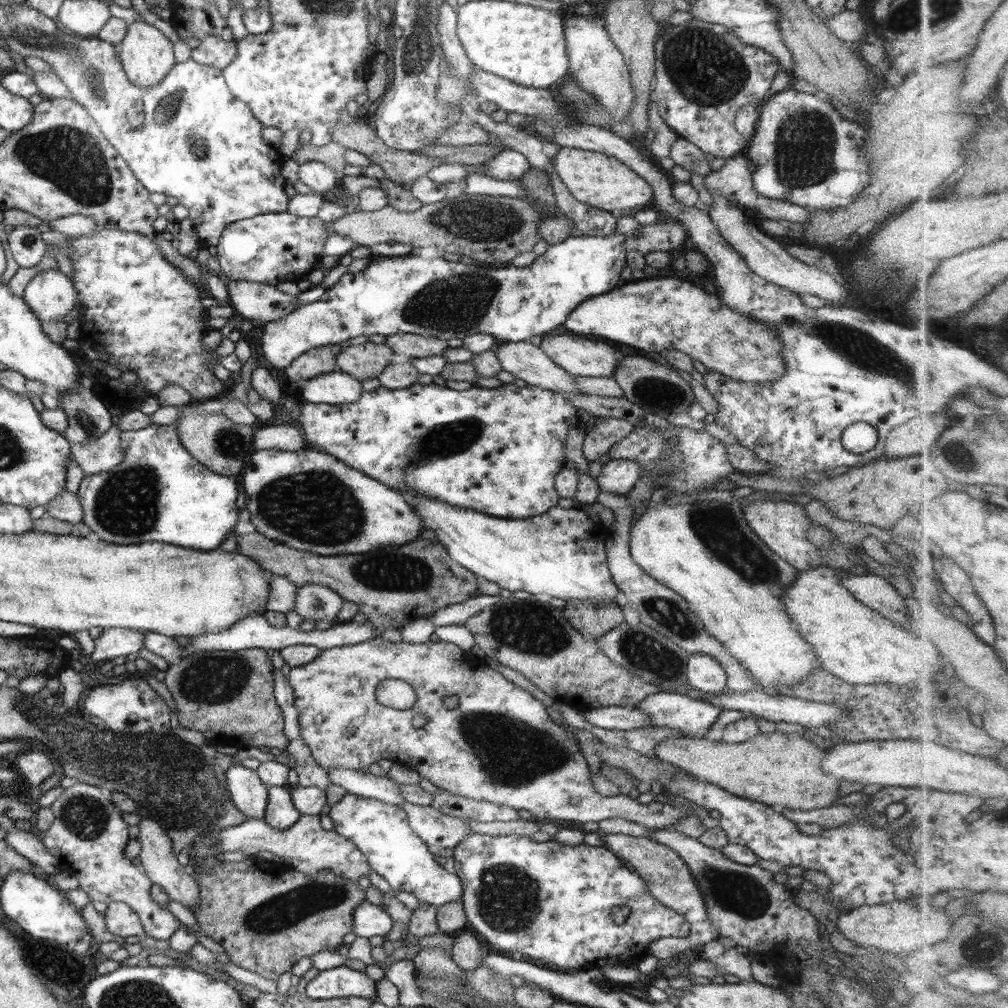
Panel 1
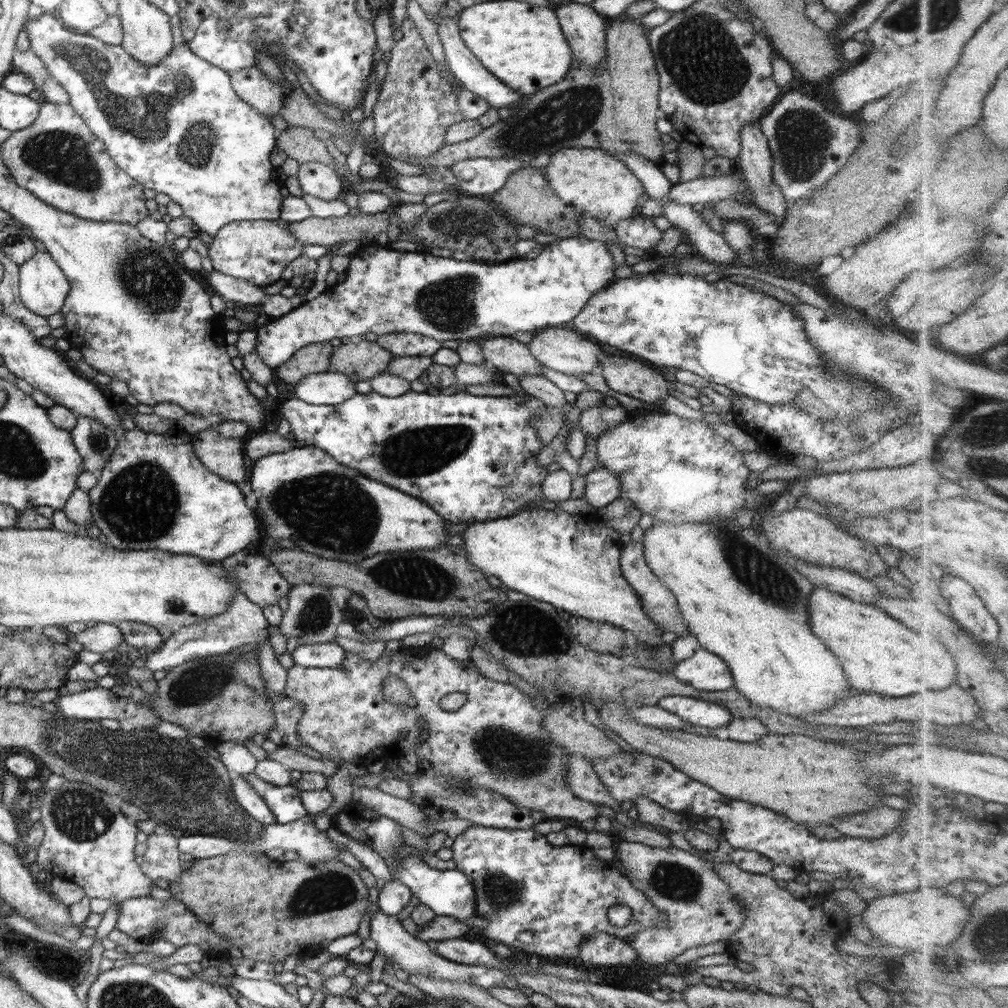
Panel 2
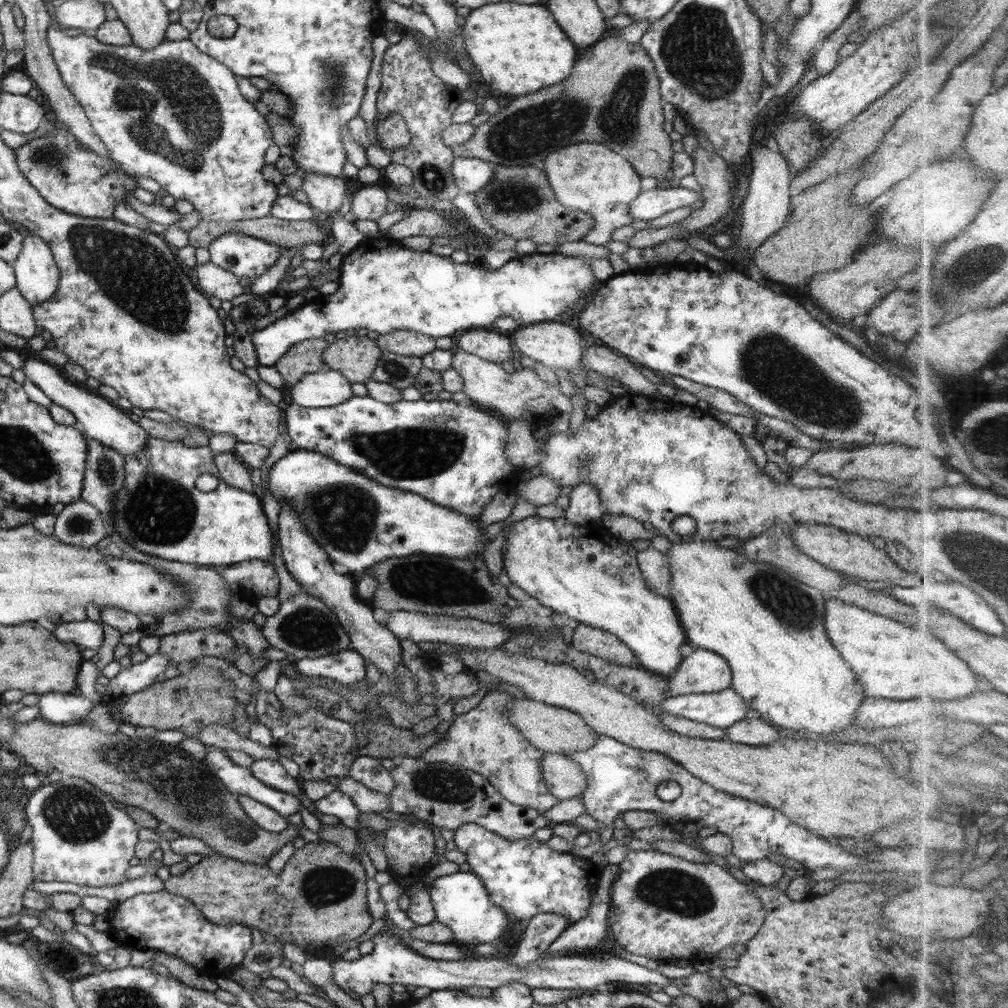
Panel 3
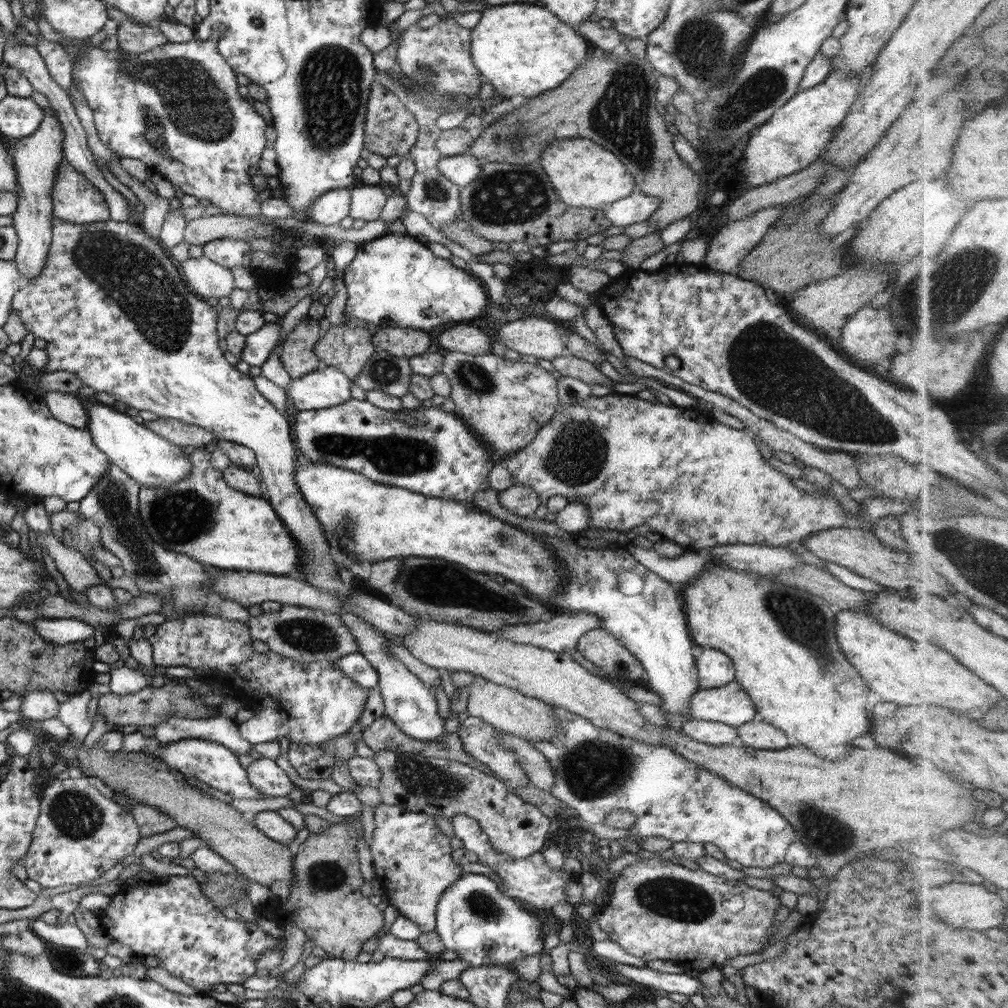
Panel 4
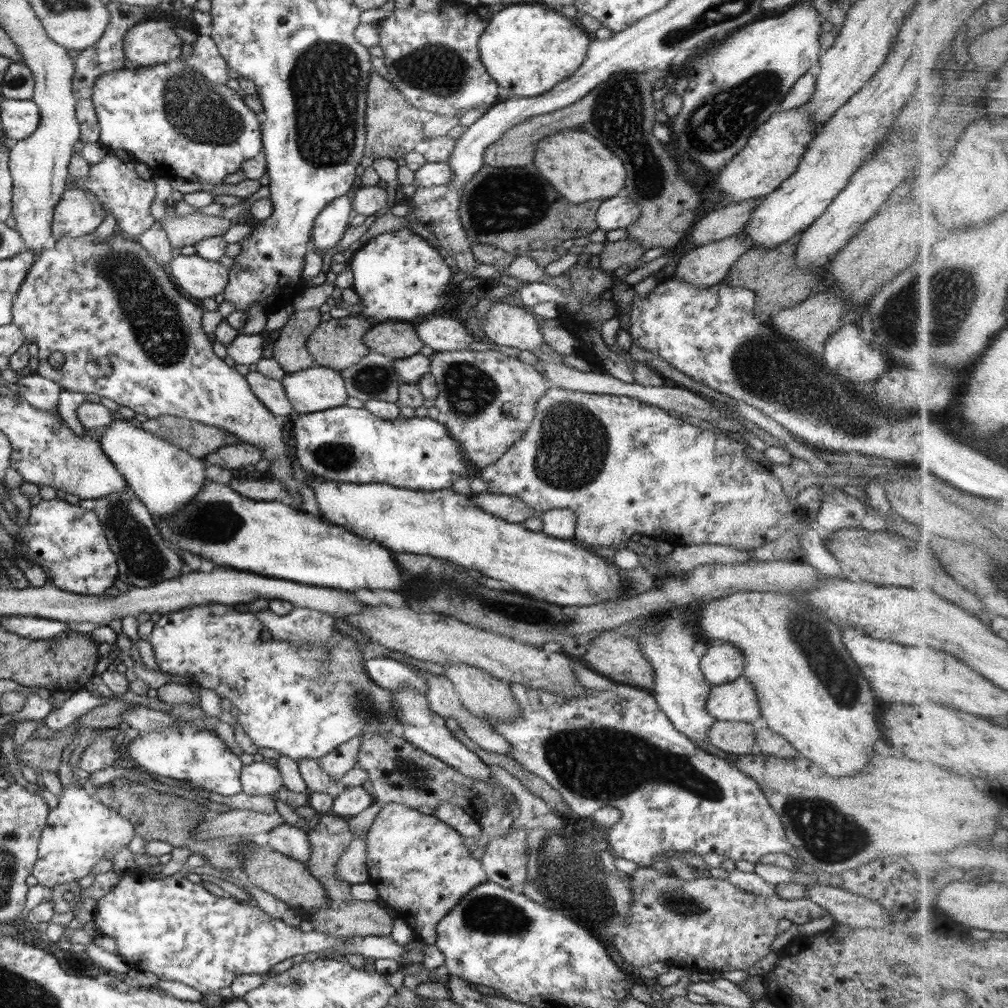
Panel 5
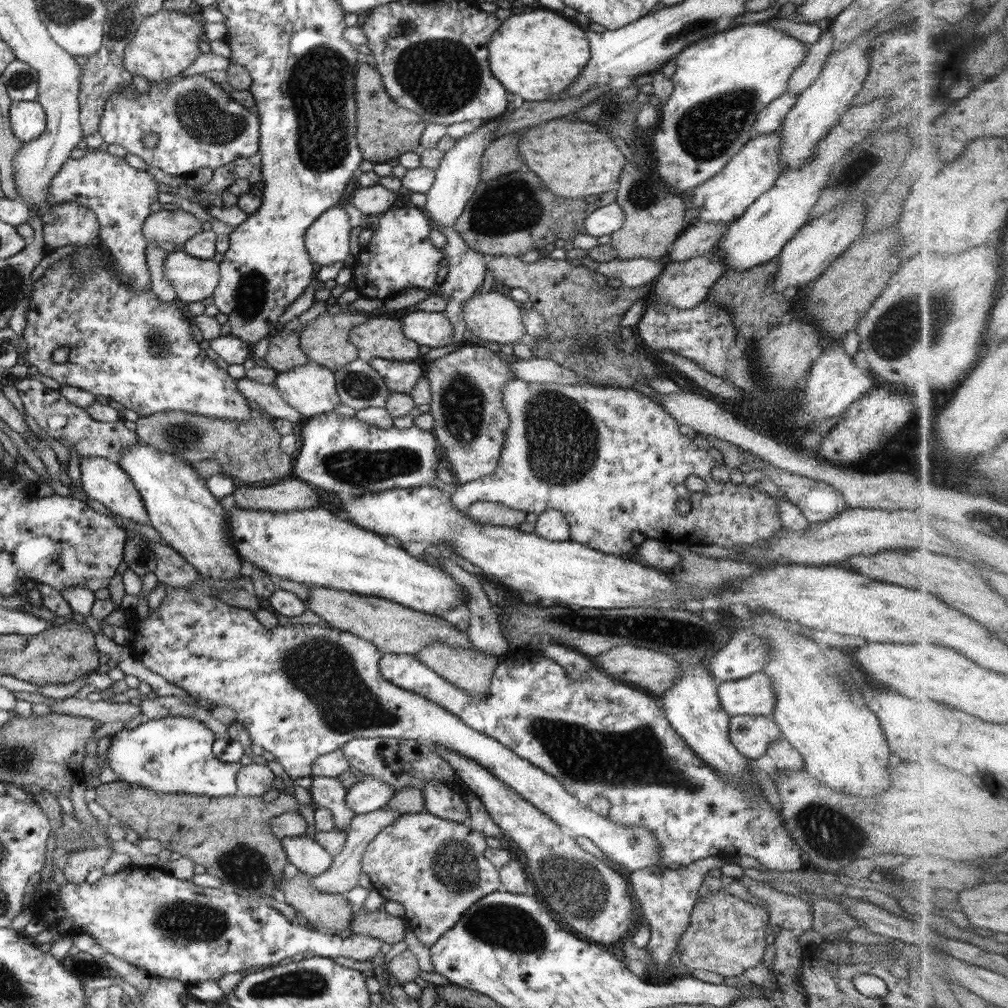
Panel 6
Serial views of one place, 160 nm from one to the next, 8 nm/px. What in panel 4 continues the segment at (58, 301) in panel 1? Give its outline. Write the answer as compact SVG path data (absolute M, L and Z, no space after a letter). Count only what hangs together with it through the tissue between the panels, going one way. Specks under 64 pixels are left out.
M34 92L30 98L42 108L44 118L34 132L34 135L22 138L14 145L14 149L8 147L12 153L12 162L15 164L16 179L19 182L17 192L17 209L13 216L12 228L16 229L19 236L17 255L13 260L18 264L20 274L26 281L33 280L43 274L43 268L47 264L47 255L51 248L52 221L54 217L54 204L51 190L55 183L56 174L60 172L60 164L64 162L63 145L64 131L60 121L56 119L56 113L50 108L50 103L44 94Z

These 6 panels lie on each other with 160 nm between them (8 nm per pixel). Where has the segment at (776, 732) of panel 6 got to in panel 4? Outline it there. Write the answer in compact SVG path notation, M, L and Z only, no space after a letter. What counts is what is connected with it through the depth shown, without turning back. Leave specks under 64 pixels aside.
M688 720L682 724L682 732L692 740L714 746L732 745L739 747L744 745L743 740L740 740L736 732L736 727L708 720Z

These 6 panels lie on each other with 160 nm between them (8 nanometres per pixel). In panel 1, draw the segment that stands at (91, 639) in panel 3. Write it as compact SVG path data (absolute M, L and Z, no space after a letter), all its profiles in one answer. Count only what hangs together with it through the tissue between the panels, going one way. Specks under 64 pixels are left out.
M107 628L94 640L91 660L108 661L116 657L134 658L144 647L144 634L126 628Z

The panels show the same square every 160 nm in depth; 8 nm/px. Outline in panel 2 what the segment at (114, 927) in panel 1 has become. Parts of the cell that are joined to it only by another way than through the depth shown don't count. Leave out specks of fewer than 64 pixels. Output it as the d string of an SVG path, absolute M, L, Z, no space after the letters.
M141 896L140 898L123 900L119 906L120 913L115 929L123 931L124 934L128 934L132 938L145 939L150 943L164 940L176 945L177 948L185 944L197 944L207 954L210 952L223 954L223 948L231 945L225 938L218 936L211 928L200 922L196 915L184 906L184 903L174 897L168 900L156 900L151 896Z

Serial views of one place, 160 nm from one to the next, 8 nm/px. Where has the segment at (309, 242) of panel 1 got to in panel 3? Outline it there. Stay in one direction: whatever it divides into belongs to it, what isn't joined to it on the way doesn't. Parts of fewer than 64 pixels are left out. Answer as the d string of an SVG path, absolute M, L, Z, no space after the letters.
M228 232L208 246L210 262L236 275L255 279L264 274L283 253L283 247L246 236Z

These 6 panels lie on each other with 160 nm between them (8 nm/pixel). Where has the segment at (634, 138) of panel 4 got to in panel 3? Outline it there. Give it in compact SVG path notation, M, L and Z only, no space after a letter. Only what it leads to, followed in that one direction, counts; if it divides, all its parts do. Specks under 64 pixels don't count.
M608 33L580 53L568 78L512 100L498 114L491 115L489 120L475 128L475 134L468 142L457 144L451 150L455 158L478 158L495 166L536 166L544 164L538 161L546 161L552 151L574 143L604 144L628 160L640 177L663 181L671 177L674 155L663 105L655 64L648 53L638 43L626 42Z

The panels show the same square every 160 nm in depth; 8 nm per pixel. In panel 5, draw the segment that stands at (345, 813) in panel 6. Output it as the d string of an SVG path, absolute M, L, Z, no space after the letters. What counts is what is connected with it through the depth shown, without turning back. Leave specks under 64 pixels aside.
M303 758L298 762L298 770L305 780L308 792L320 791L335 799L344 790L344 786L334 780L327 772L322 770L319 759Z

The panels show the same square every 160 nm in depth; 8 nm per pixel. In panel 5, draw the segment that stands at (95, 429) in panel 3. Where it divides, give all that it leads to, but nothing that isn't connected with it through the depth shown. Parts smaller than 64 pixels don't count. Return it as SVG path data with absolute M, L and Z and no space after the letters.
M126 418L114 419L105 427L99 443L112 464L126 479L127 486L144 501L154 519L173 515L178 509L185 507L203 487L206 478L206 462L203 459L192 456L142 427L133 426Z

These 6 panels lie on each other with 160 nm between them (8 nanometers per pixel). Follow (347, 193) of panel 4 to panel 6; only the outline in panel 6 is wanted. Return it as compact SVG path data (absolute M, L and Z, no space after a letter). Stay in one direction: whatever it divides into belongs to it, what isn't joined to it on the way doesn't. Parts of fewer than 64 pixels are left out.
M340 205L329 208L308 228L304 244L318 270L350 256L350 217Z

